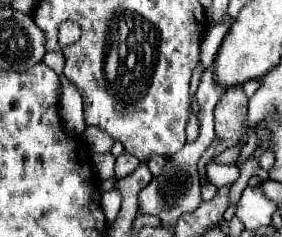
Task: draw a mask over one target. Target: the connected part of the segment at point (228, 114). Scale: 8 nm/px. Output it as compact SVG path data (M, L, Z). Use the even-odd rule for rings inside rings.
M239 85L229 87L215 107L215 139L198 162L199 175L203 181L208 179L207 163L225 149L237 145L245 127L245 115L247 115L247 97L243 89Z

